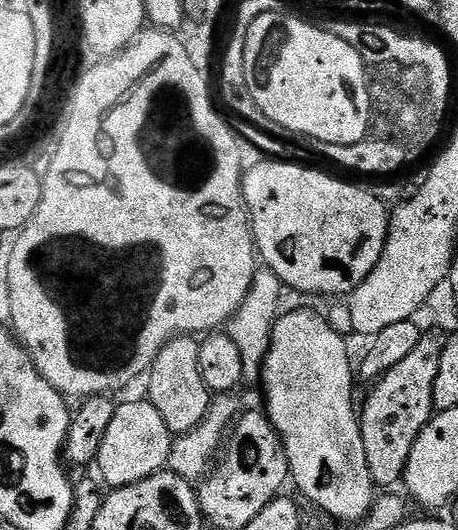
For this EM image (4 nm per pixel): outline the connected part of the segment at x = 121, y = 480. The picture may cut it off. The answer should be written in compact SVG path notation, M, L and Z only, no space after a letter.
M149 400L143 402L127 402L116 405L115 415L105 432L105 440L101 442L101 452L97 459L97 467L108 482L108 487L118 488L137 484L149 476L159 473L170 463L171 443L173 435L165 428L165 420L161 420L161 412L153 408Z

